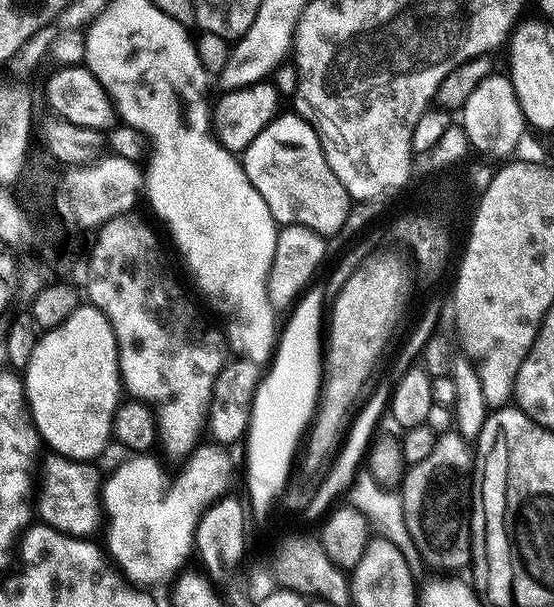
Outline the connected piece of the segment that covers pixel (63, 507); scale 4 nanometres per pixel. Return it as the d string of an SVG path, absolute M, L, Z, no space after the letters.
M46 454L41 463L41 488L35 491L35 515L46 527L53 527L65 535L92 536L97 522L102 522L103 509L99 500L103 485L102 472L93 468L89 461L76 461L65 455Z

